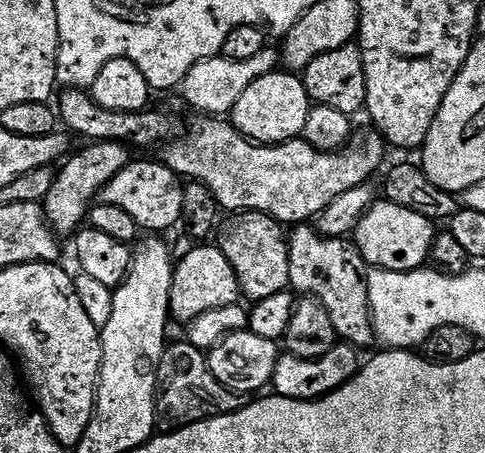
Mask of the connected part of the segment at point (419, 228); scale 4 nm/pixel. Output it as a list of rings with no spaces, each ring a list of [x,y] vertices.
[[[378,198],[360,218],[358,227],[352,233],[352,240],[358,246],[362,261],[371,269],[414,272],[429,261],[435,235],[436,224],[429,216],[396,206],[388,199]]]

